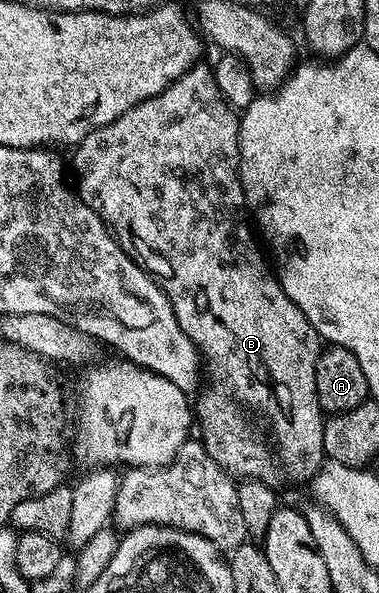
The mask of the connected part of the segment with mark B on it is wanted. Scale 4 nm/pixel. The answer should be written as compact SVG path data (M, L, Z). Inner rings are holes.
M201 61L194 64L189 71L182 73L182 77L178 77L169 87L162 89L162 93L149 99L143 99L138 105L126 109L122 117L94 129L94 133L90 133L79 143L75 148L76 179L80 182L78 194L83 203L90 205L104 218L104 224L116 236L124 252L131 259L136 260L163 289L174 309L174 317L178 317L178 325L182 325L186 337L190 337L190 341L200 353L203 366L206 368L207 383L208 379L209 383L208 392L205 395L195 396L197 399L194 399L194 415L198 420L198 427L204 430L202 442L208 450L209 457L233 477L260 479L264 483L280 485L285 475L292 483L305 482L304 484L307 484L315 479L326 462L322 441L326 413L320 408L316 388L316 358L322 350L322 340L320 334L314 329L314 325L306 321L302 309L298 309L298 305L294 305L294 301L286 297L279 278L274 274L273 268L272 271L268 268L268 263L264 260L259 245L256 244L257 236L254 234L254 227L250 222L249 212L246 210L244 190L238 170L240 166L240 115L222 97L218 89L216 72L209 64L207 67L206 63ZM232 398L241 399L242 402L257 407L264 414L264 419L268 422L269 429L272 430L272 439L276 442L276 455L262 440L244 439L244 419L240 416L239 409L234 404L228 403L228 399Z

